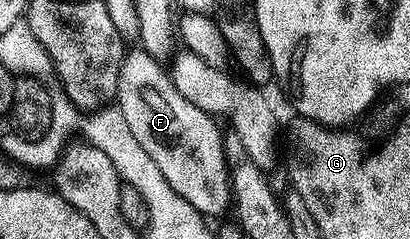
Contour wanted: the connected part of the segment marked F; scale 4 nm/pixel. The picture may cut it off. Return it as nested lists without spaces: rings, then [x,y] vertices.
[[[135,47],[131,53],[129,50],[123,56],[120,67],[116,108],[124,115],[132,135],[136,135],[136,143],[140,143],[144,151],[148,151],[148,156],[158,164],[164,179],[168,179],[168,183],[176,193],[183,199],[188,199],[188,203],[192,203],[196,211],[213,219],[220,216],[226,208],[229,210],[232,205],[231,174],[223,145],[224,133],[218,130],[219,122],[213,116],[200,110],[195,104],[188,103],[180,95],[180,91],[173,85],[171,74],[162,68],[164,68],[163,62],[148,55],[145,49]]]

